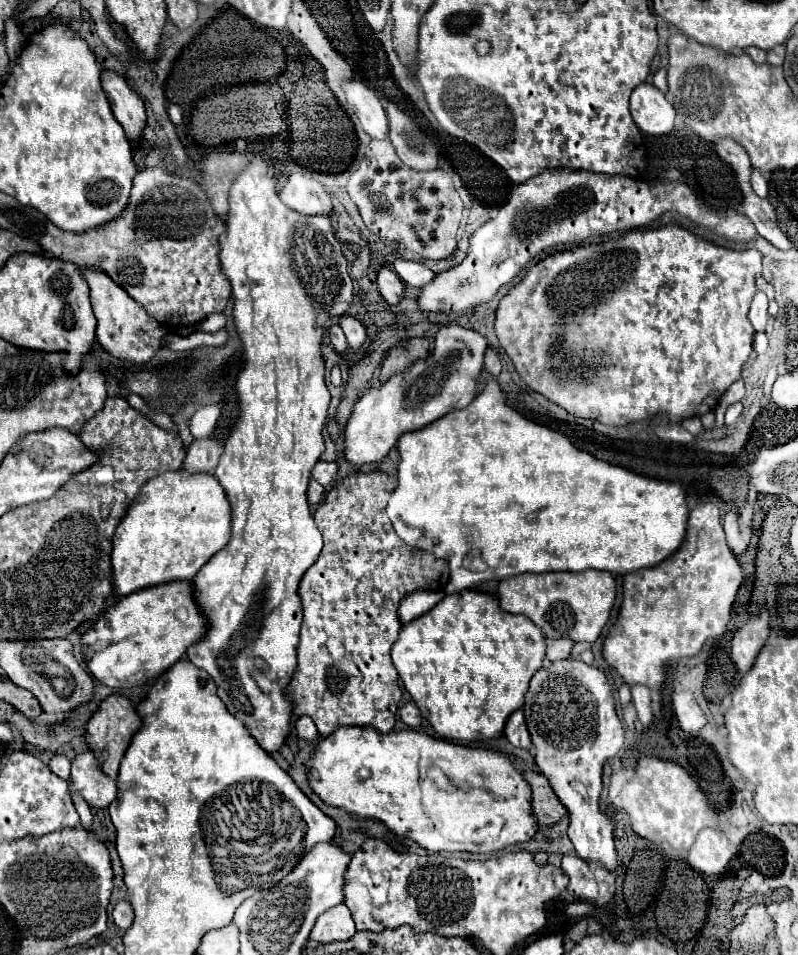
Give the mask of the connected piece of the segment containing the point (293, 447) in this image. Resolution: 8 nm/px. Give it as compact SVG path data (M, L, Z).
M249 155L249 163L247 167L233 179L233 185L229 189L229 213L227 213L227 223L225 223L225 233L219 237L219 259L221 259L221 271L223 275L229 279L231 283L231 297L235 301L233 305L233 323L235 323L235 331L243 343L243 353L245 353L245 363L235 379L235 389L239 395L239 417L231 429L231 433L225 439L225 449L223 455L219 459L219 465L215 469L215 475L219 479L219 483L223 485L229 503L231 503L231 513L233 513L233 529L231 529L231 539L229 543L215 553L203 567L201 571L193 577L193 585L195 585L195 599L199 603L199 607L203 607L203 613L209 621L209 631L207 637L203 637L203 641L199 641L199 645L193 645L193 649L187 651L189 659L193 665L197 665L199 669L207 671L211 675L211 679L217 683L217 693L223 699L225 707L229 709L231 715L235 715L237 719L243 721L243 725L247 727L247 731L257 739L257 743L267 751L279 751L279 747L283 745L287 733L289 733L289 719L291 719L291 703L285 699L283 689L285 685L289 685L291 675L295 671L295 645L297 645L297 633L301 627L301 601L297 595L297 585L303 577L303 573L315 563L315 559L321 553L321 533L311 517L309 511L309 503L307 503L307 485L311 479L311 471L315 467L315 463L319 463L321 453L325 451L325 441L323 441L323 425L327 419L327 411L329 411L329 403L331 403L331 393L325 385L325 359L321 355L321 345L323 339L327 337L329 329L333 325L337 325L339 317L351 307L353 303L353 281L349 277L349 265L347 259L343 257L341 251L341 243L335 237L333 231L333 219L325 213L321 215L303 215L297 213L295 209L287 207L277 191L275 185L271 181L271 177L267 175L267 163L259 157L259 155Z

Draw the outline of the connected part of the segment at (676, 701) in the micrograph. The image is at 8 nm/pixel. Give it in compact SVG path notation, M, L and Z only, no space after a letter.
M675 691L671 697L673 697L673 707L675 707L675 713L683 731L695 733L707 723L703 711L699 709L697 701L693 699L689 691Z

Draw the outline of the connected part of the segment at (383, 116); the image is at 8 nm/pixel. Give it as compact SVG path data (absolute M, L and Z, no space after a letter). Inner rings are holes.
M353 79L349 83L343 85L345 93L347 93L347 101L353 107L353 111L357 113L363 131L379 141L387 141L387 127L389 127L389 117L381 105L381 101L377 99L377 95L365 87L361 81Z

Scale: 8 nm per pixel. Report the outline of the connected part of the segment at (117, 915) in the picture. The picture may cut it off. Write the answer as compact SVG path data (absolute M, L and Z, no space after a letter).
M119 901L113 909L113 921L121 931L127 931L133 923L133 909L129 901Z

